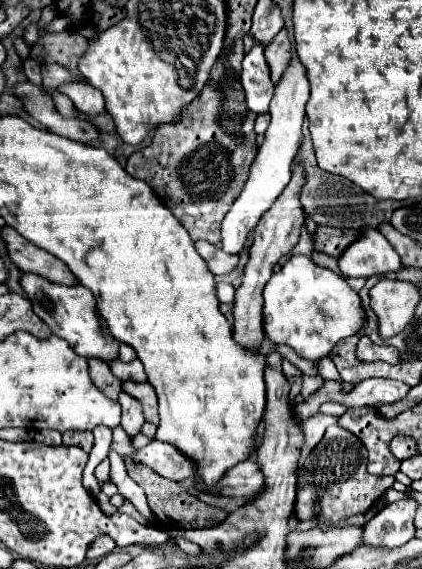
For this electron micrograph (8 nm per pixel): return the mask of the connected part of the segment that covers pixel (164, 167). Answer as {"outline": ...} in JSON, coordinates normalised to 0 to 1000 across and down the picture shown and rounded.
{"outline":[[[483,151],[474,172],[464,179],[445,183],[431,193],[431,214],[422,218],[389,218],[374,221],[360,243],[360,253],[346,257],[341,264],[327,264],[308,274],[299,288],[299,302],[327,316],[341,316],[379,348],[384,355],[408,369],[408,376],[422,383],[427,394],[441,387],[441,404],[455,422],[493,422],[502,429],[521,425],[521,390],[531,387],[531,376],[545,369],[550,355],[559,351],[559,341],[569,341],[583,313],[588,313],[588,295],[607,274],[607,236],[602,236],[602,211],[607,200],[588,197],[578,218],[573,218],[573,246],[564,239],[545,239],[526,228],[517,218],[517,190],[526,183],[526,158]]]}

